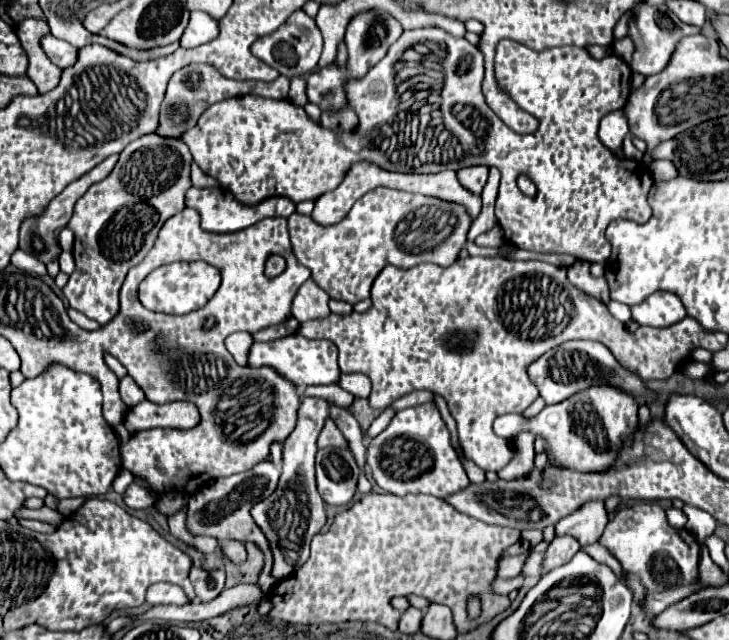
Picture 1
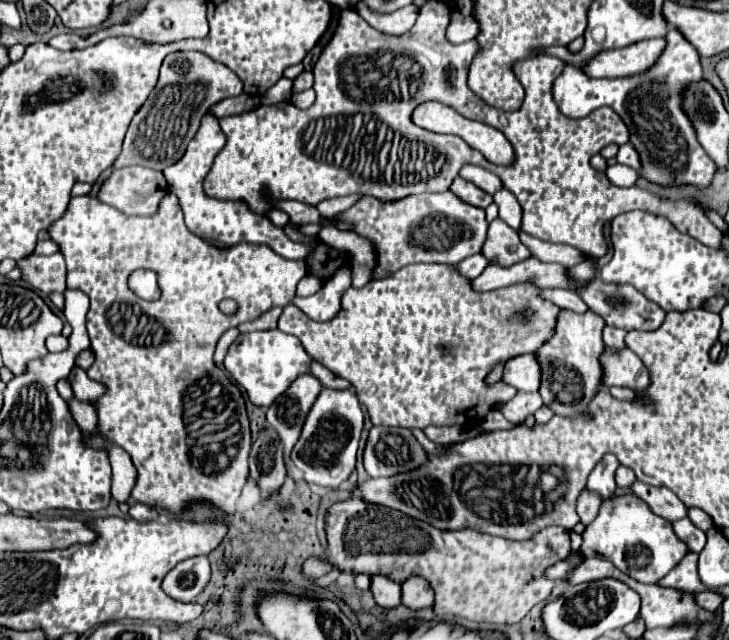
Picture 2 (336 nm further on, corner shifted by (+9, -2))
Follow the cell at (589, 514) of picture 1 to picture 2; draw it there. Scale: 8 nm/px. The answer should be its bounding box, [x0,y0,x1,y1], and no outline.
[588,454,620,500]

